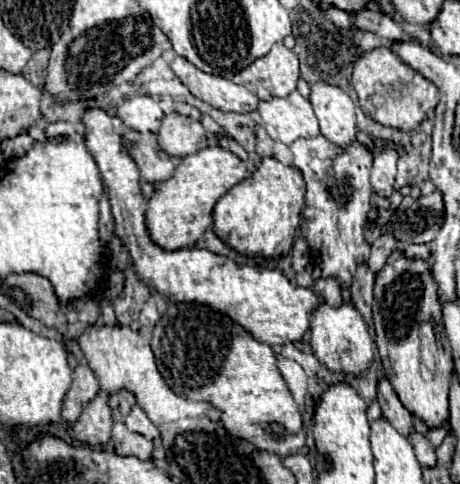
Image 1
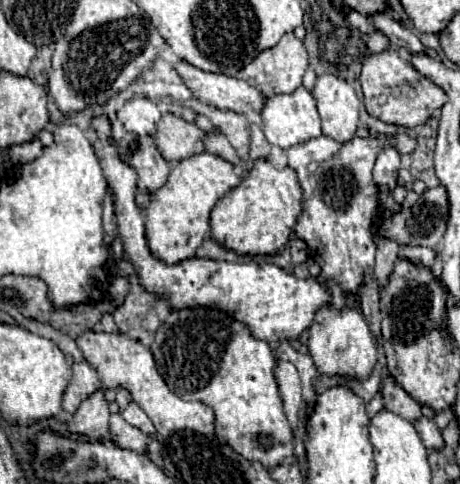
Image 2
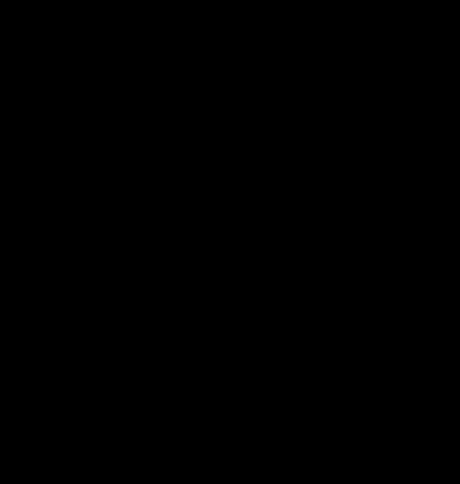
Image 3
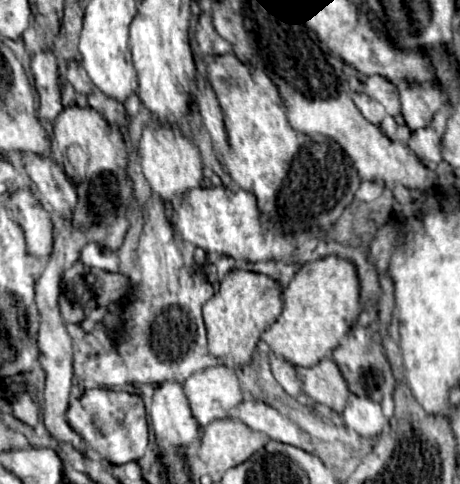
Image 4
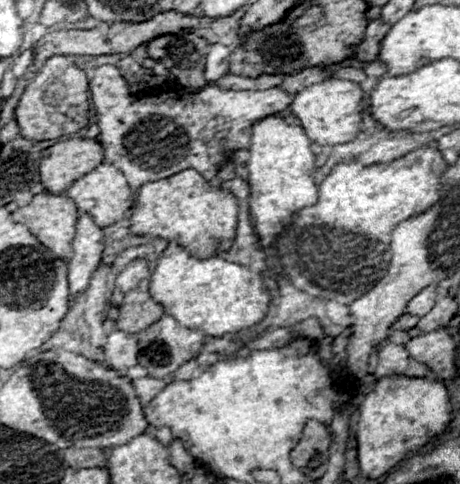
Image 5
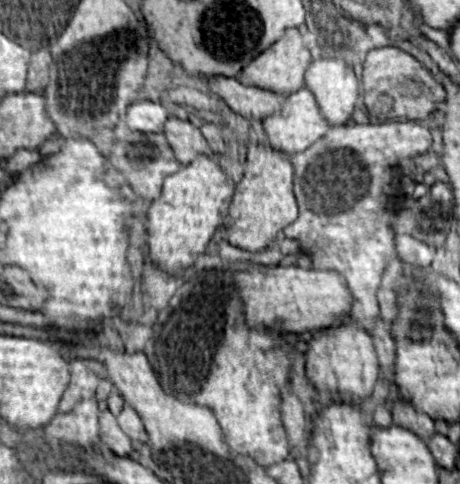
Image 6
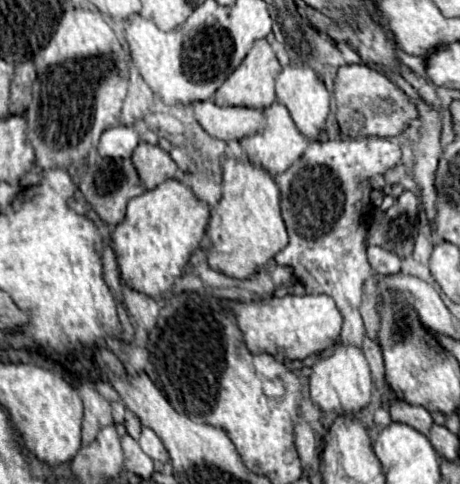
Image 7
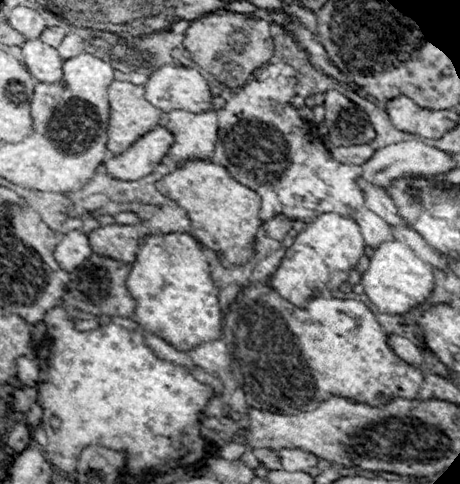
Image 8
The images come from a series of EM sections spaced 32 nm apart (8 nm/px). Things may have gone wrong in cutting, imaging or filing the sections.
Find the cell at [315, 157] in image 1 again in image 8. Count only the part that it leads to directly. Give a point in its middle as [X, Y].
[265, 142]

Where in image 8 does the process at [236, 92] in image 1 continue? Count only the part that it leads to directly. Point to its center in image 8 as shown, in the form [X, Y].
[141, 160]

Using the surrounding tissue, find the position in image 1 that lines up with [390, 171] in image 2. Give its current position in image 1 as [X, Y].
[387, 177]

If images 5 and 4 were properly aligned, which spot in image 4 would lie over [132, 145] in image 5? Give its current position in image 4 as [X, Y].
[169, 357]

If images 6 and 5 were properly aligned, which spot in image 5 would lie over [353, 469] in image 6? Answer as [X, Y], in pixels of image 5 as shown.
[434, 86]

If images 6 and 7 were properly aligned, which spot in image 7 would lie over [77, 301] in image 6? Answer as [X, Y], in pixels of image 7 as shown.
[64, 320]

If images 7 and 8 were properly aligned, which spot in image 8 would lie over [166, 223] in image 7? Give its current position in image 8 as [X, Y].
[170, 273]

